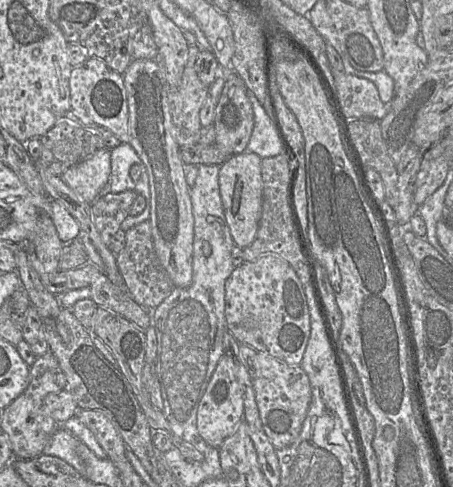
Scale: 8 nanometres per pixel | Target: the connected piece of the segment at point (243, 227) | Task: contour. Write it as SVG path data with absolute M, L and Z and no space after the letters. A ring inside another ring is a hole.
M255 153L231 155L219 170L219 190L231 236L238 248L250 246L258 232L262 216L262 158Z

